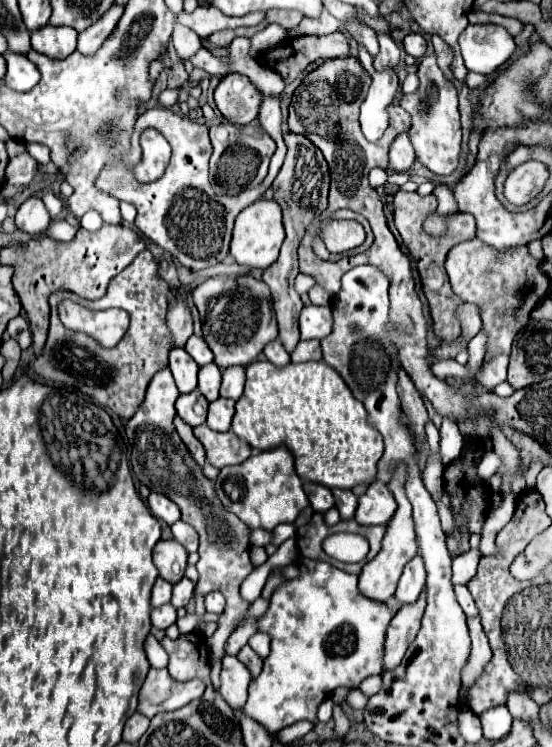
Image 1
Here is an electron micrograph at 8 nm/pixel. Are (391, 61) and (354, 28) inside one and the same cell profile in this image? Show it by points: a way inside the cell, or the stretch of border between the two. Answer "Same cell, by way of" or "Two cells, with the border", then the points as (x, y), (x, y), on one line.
Two cells, with the border (374, 57), (378, 56), (379, 54), (379, 42), (377, 33)

